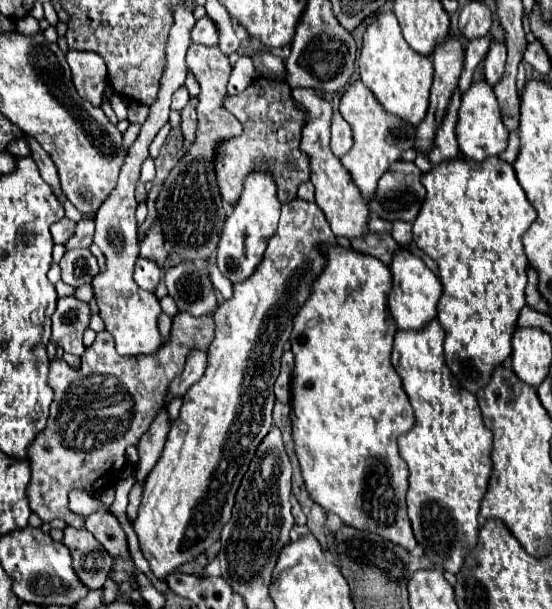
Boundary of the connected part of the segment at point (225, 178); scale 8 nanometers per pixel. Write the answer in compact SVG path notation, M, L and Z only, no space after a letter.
M257 77L243 93L227 95L223 107L231 111L243 125L239 137L225 139L215 147L215 173L219 191L225 203L237 203L243 191L243 179L251 171L271 171L279 187L279 201L287 203L297 195L297 187L309 181L307 155L299 151L301 127L305 113L295 105L291 97L291 87L283 81L273 81L267 77Z

